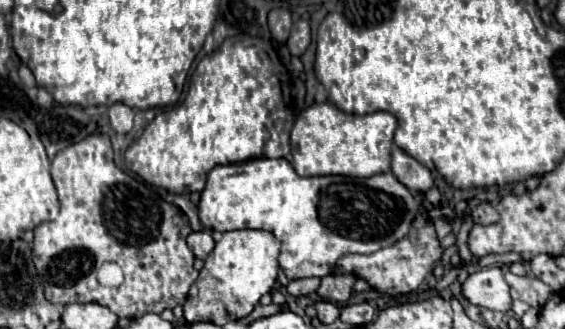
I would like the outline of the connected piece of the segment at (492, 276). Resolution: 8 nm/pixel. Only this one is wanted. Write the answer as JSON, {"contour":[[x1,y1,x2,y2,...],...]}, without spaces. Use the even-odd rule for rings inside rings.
{"contour":[[498,266,470,274,462,284,462,296,472,304,490,310,508,312,512,306,508,284,504,282,502,270]]}

